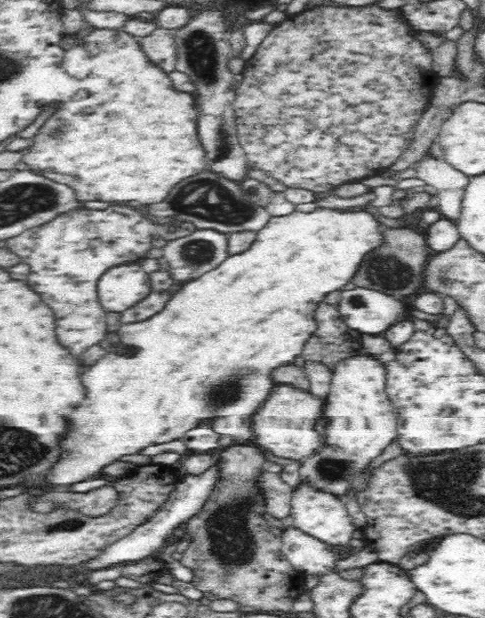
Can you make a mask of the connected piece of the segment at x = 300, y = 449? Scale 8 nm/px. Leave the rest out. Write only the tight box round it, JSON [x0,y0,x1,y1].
[250,384,324,460]

